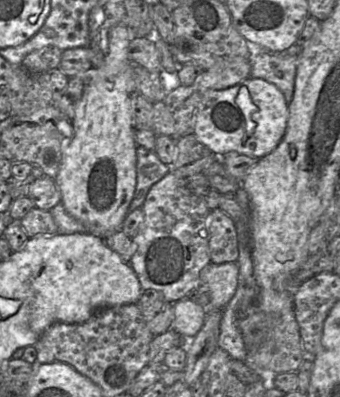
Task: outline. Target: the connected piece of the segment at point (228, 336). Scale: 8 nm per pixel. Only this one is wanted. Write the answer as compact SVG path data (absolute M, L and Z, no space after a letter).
M239 283L234 296L223 310L218 338L218 346L225 350L231 358L240 361L245 361L247 357L247 349L237 326L237 315L240 311L243 295L244 289Z

